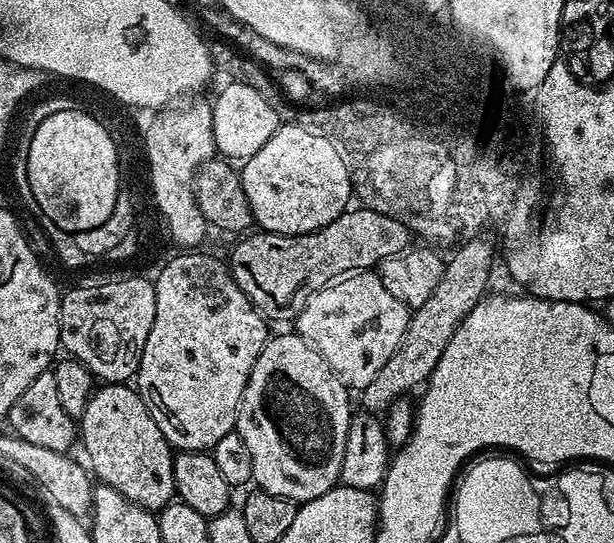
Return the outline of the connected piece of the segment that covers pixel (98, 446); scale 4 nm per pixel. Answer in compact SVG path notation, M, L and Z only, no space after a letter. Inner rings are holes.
M105 383L97 387L88 397L86 410L78 417L78 436L82 444L84 440L84 452L88 455L87 467L99 483L118 490L118 494L122 494L130 502L148 509L153 514L159 513L160 509L173 503L176 496L172 461L174 449L162 434L162 430L158 430L158 422L150 418L150 410L146 410L146 402L142 402L140 393L135 387L127 383Z

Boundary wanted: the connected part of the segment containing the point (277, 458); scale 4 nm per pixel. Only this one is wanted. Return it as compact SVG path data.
M295 331L273 335L264 343L258 362L254 362L254 370L250 370L235 426L242 442L246 442L250 449L252 480L259 491L301 505L337 487L342 454L346 450L346 434L354 415L354 400L348 396L351 396L350 389L340 381L338 374L334 374L334 370L330 370L326 358L322 358L322 354L318 354L318 350L314 350L314 346Z

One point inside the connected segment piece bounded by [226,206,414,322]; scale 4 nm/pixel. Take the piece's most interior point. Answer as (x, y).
(272, 269)

